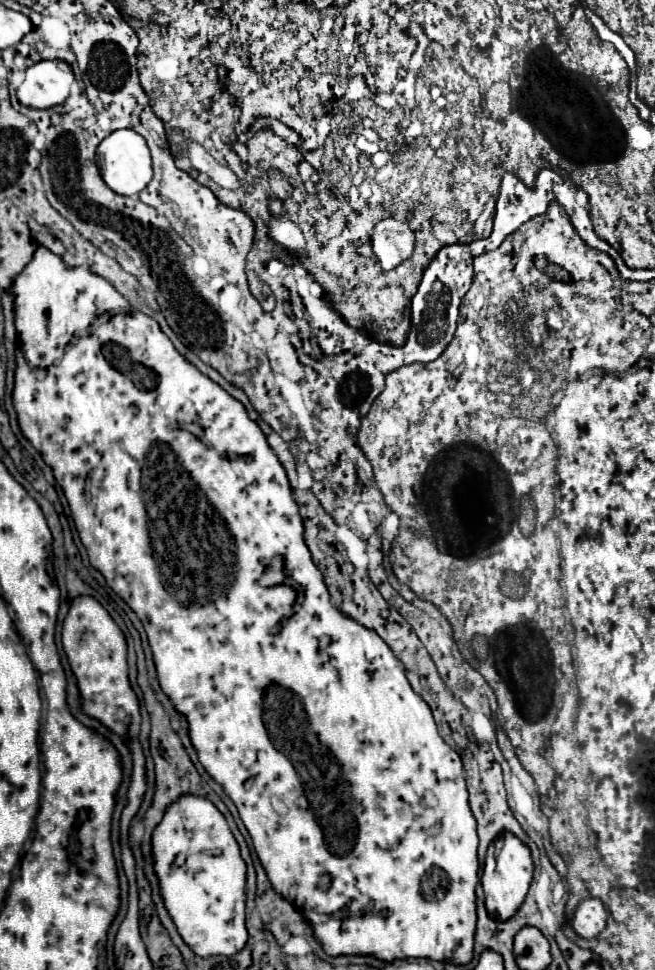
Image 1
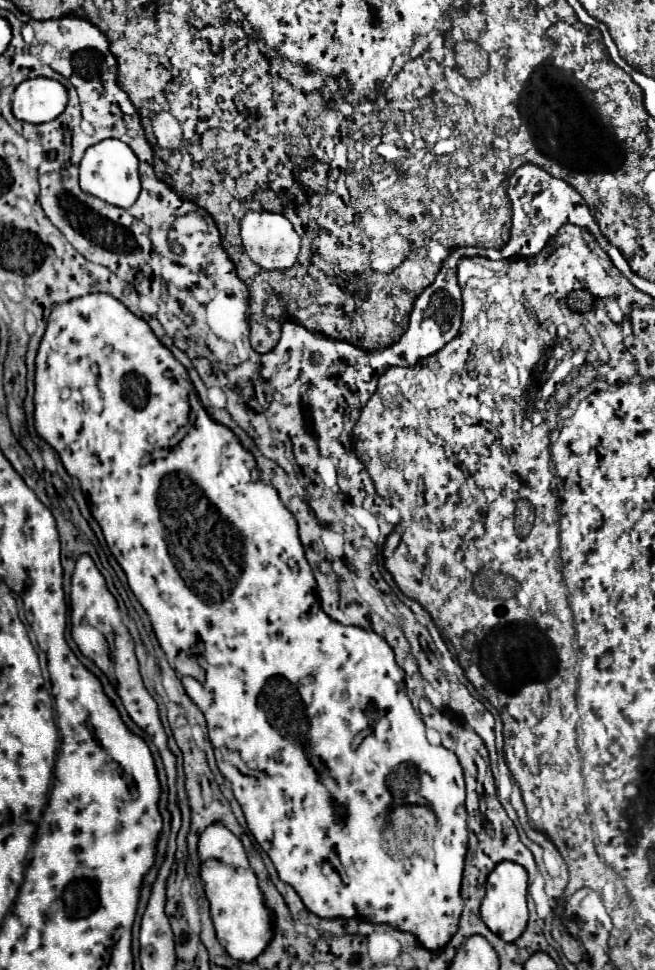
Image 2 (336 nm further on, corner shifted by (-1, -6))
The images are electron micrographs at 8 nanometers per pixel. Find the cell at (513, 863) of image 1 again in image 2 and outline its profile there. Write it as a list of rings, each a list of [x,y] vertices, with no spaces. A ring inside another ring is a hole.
[[[500,861],[494,871],[488,875],[486,881],[486,897],[482,901],[482,921],[486,927],[502,937],[504,941],[514,941],[526,929],[528,921],[528,907],[526,907],[526,893],[528,893],[528,873],[522,865],[514,861]]]

